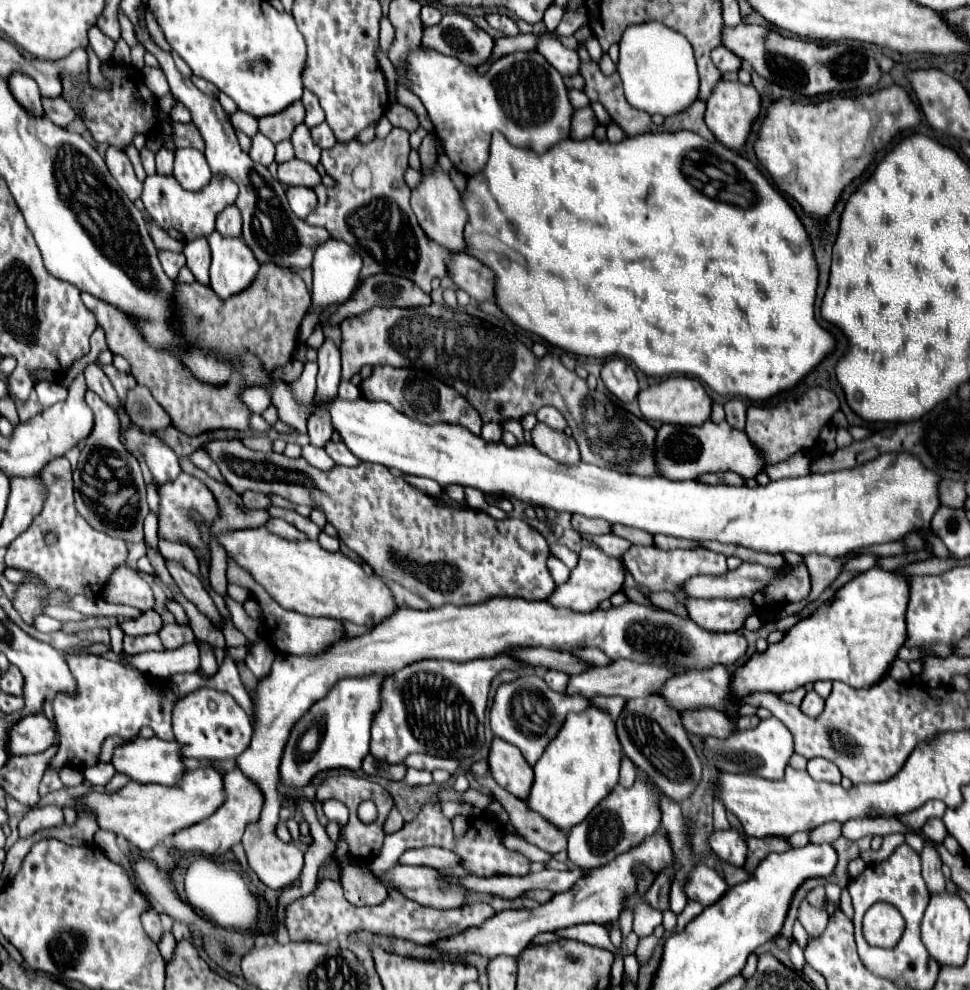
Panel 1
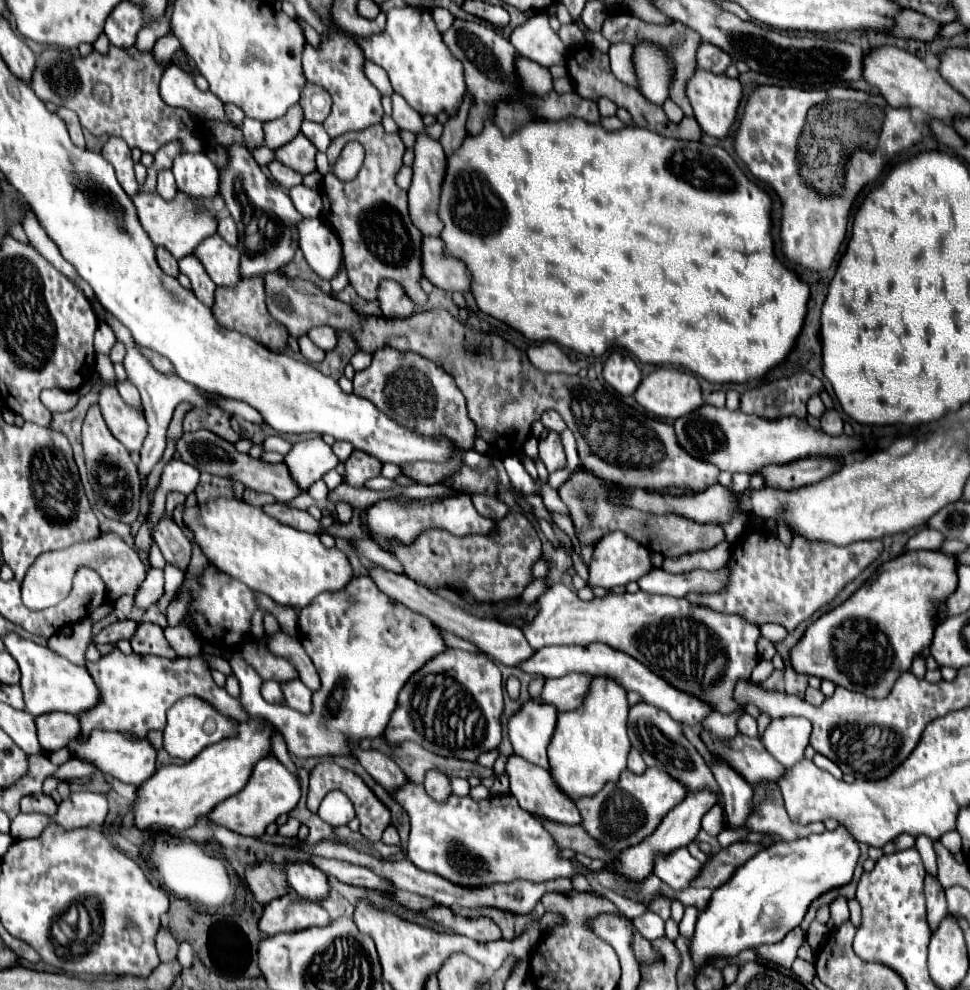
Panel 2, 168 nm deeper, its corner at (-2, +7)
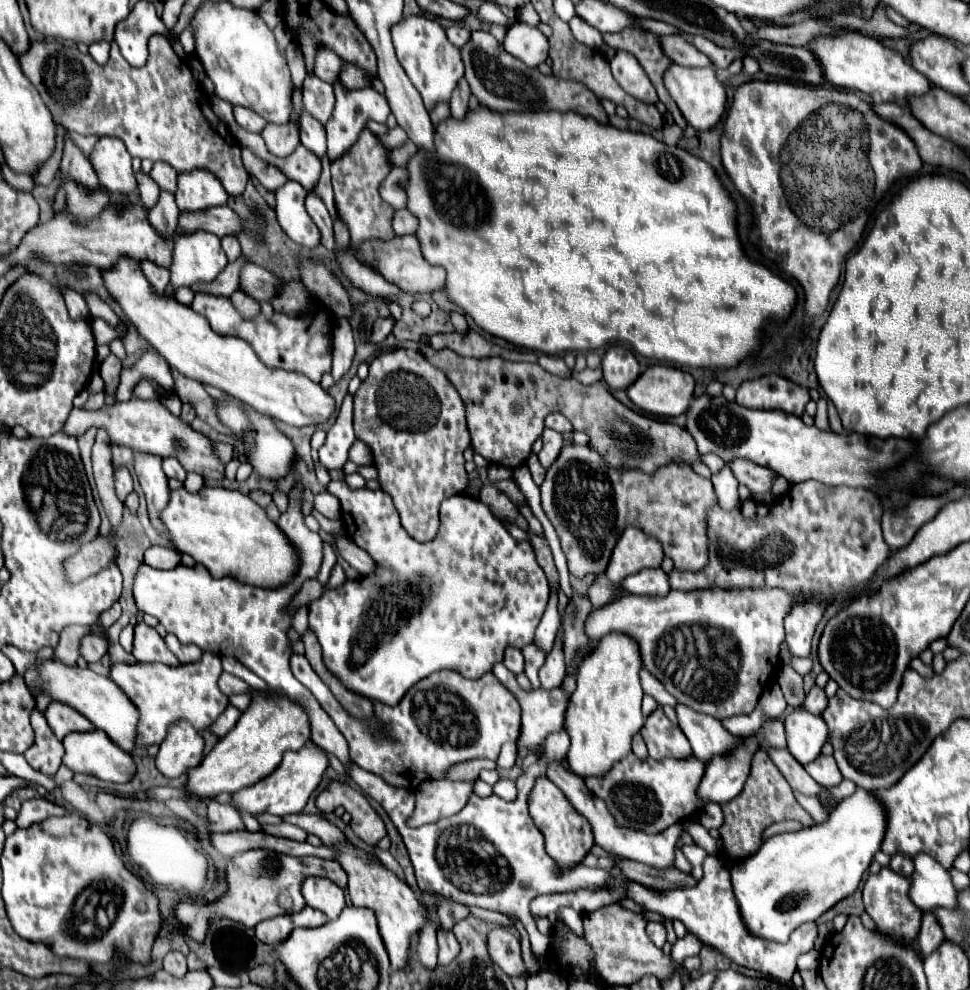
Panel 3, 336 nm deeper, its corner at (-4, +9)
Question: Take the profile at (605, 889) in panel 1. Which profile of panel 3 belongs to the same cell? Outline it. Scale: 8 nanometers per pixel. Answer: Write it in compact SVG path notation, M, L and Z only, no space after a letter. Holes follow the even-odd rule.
M748 734L740 740L740 748L732 752L732 756L716 756L716 760L706 766L706 774L700 784L700 798L704 798L704 802L718 804L736 798L748 778L754 752L756 740Z

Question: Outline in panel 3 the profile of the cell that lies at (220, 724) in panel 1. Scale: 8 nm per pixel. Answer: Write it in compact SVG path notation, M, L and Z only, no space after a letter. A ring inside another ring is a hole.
M180 720L170 728L166 740L160 744L156 756L156 768L166 778L180 778L202 760L204 738L192 728L192 724Z

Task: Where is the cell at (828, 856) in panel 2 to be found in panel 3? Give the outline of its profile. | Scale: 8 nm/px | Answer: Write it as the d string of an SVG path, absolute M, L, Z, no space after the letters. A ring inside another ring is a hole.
M856 788L826 822L768 838L754 856L730 870L732 888L748 930L754 936L786 942L794 928L818 920L836 902L848 898L880 850L886 824L886 808L876 792Z

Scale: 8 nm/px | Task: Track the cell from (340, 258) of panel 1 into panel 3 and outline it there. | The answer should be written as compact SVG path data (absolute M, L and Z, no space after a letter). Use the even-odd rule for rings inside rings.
M294 180L286 182L282 188L276 190L276 220L280 228L288 234L290 240L294 240L300 246L316 248L320 244L320 230L308 216L304 208L306 190L300 188Z

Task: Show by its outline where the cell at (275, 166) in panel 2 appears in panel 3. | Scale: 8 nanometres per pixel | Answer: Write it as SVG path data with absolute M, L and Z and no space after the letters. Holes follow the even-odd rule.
M242 146L242 162L244 162L246 172L250 176L258 178L266 190L278 190L288 180L276 166L268 164L266 160L260 160L256 154L248 152L248 148L244 148L244 146Z

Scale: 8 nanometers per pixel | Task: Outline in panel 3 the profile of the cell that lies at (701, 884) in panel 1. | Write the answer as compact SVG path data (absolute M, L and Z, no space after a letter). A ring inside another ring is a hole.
M552 762L548 766L548 778L564 792L564 796L570 800L570 804L576 808L578 814L582 814L594 832L594 842L596 846L600 846L602 850L606 850L608 854L620 854L624 858L654 866L654 868L668 868L674 862L674 848L678 842L678 836L682 832L682 826L679 823L666 828L660 834L646 834L646 832L632 832L630 828L624 828L620 824L616 824L616 818L608 812L608 806L604 806L604 800L600 800L598 796L594 796L592 792L588 792L584 780L580 780L580 776L568 772L566 768L562 768L560 762Z

